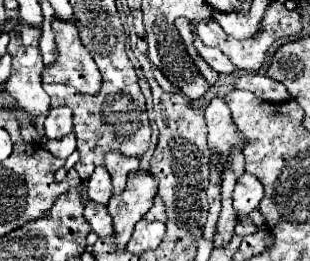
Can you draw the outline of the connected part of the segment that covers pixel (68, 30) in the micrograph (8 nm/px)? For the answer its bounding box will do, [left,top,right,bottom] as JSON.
[43,18,101,94]

